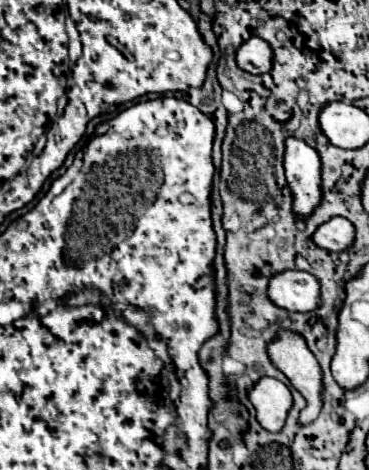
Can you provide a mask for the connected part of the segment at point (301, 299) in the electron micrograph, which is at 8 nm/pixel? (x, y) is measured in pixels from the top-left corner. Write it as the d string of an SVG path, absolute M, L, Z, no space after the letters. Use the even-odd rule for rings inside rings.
M283 271L269 281L269 297L287 311L315 311L321 307L321 285L305 271Z

